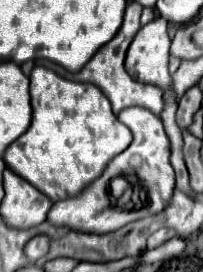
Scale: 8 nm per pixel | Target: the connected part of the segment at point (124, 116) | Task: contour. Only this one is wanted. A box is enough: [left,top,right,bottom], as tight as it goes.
[46,106,176,234]

